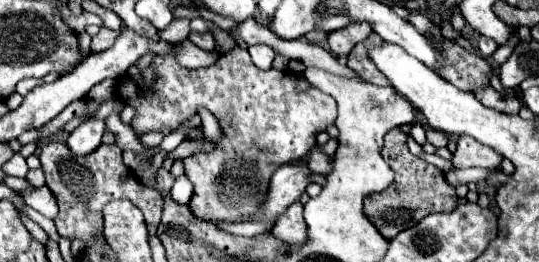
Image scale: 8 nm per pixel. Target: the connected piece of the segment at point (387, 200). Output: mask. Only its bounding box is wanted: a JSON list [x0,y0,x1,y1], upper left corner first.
[364,132,458,240]

